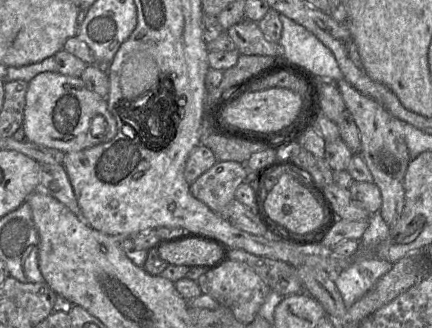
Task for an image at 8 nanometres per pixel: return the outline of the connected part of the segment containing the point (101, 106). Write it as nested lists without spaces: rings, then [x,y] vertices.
[[[42,72],[28,82],[22,128],[25,140],[64,153],[80,151],[112,140],[117,134],[116,120],[108,110],[106,97],[88,90],[80,77]]]

